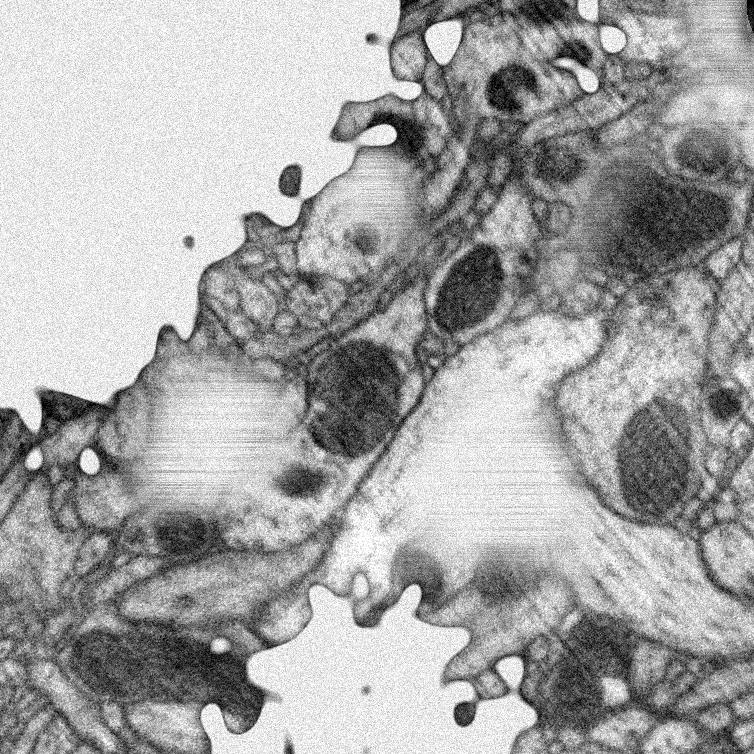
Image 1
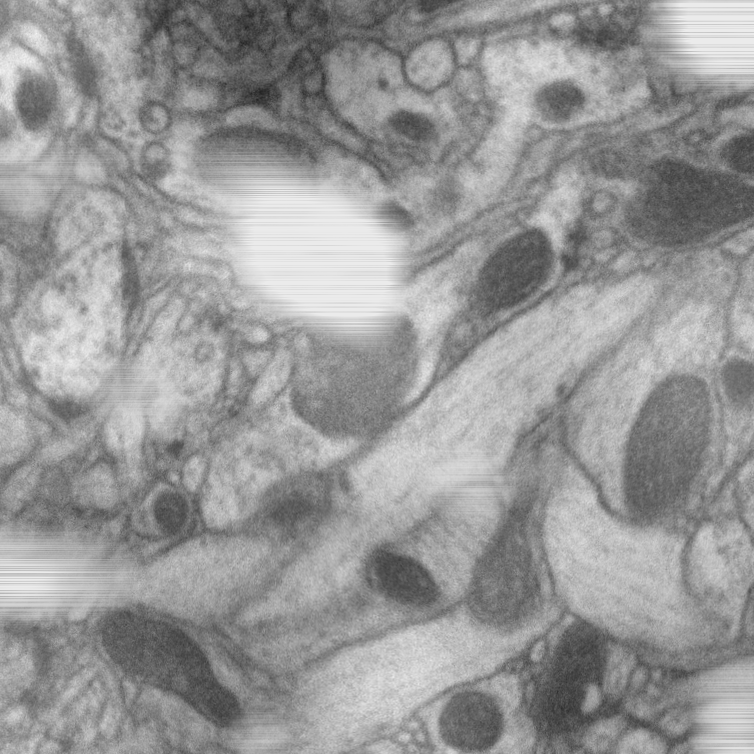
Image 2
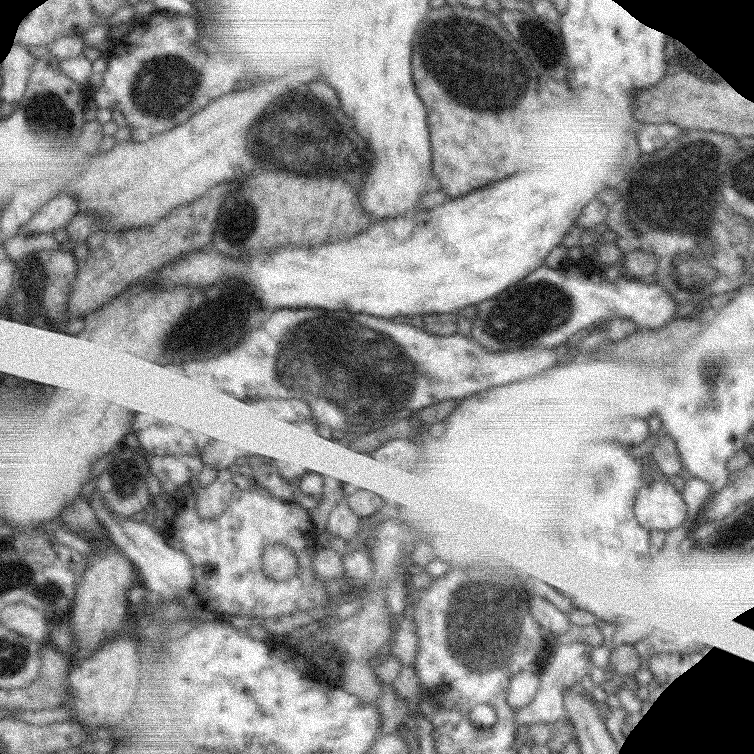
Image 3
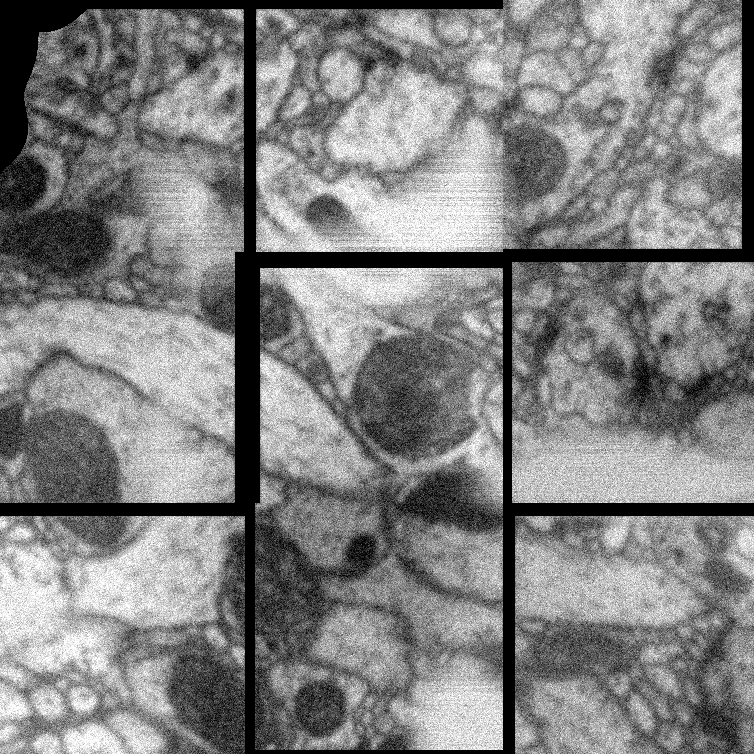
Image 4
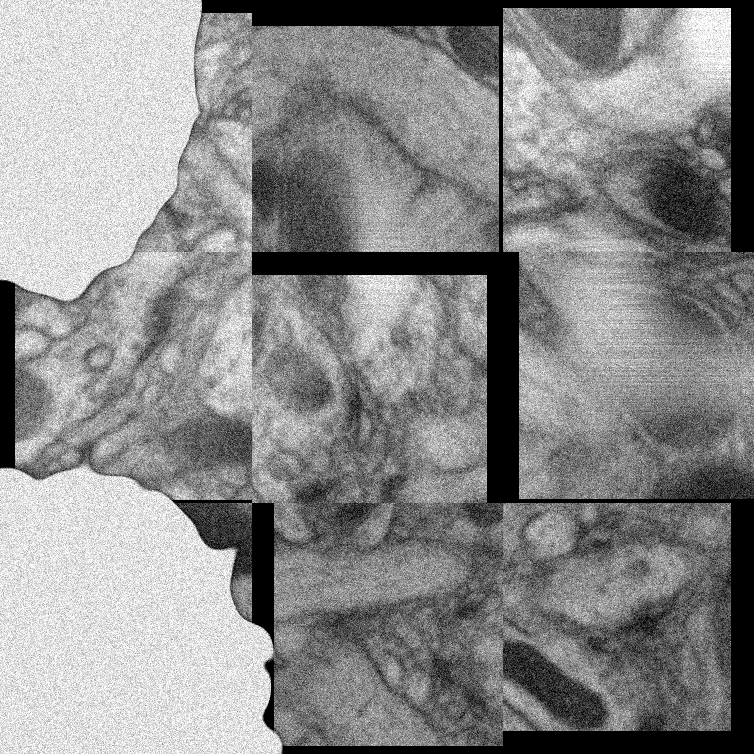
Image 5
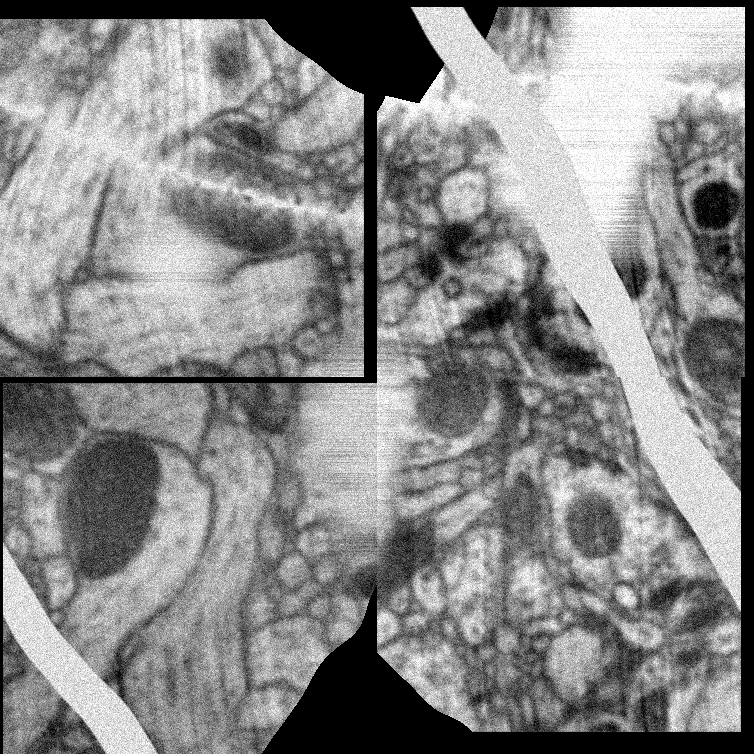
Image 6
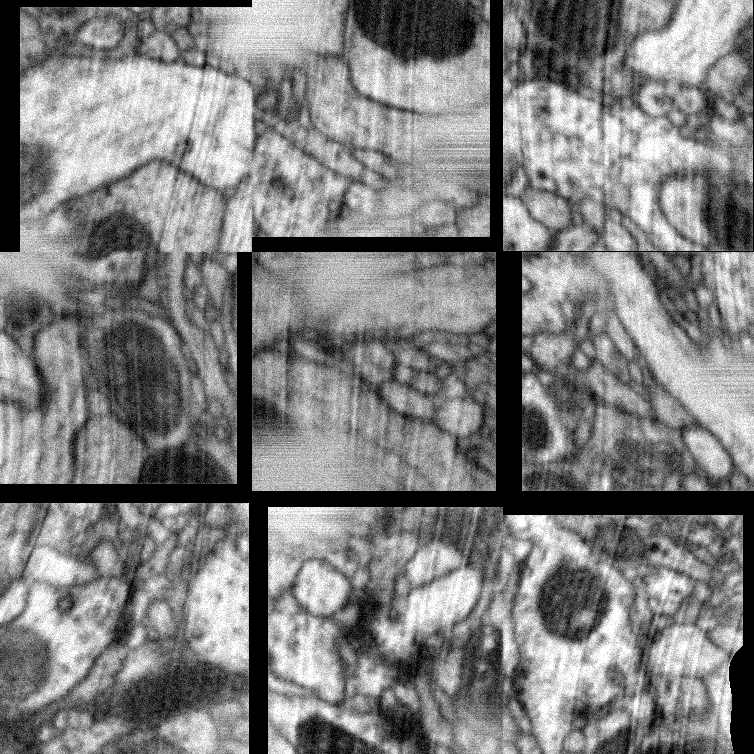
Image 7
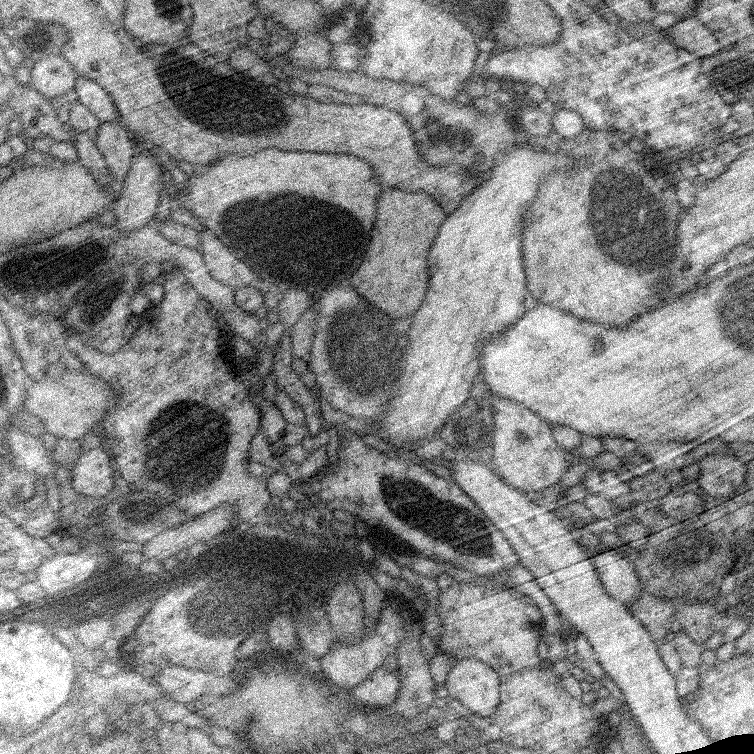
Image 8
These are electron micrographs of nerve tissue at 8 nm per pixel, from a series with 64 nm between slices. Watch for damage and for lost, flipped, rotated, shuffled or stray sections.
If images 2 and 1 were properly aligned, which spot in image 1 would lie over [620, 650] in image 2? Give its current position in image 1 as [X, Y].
[646, 645]

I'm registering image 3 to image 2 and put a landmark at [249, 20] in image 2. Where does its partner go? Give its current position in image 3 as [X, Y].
[597, 700]

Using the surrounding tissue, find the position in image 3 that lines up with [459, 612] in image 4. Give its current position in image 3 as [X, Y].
[107, 273]

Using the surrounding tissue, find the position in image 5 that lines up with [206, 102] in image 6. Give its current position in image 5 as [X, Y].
[252, 127]

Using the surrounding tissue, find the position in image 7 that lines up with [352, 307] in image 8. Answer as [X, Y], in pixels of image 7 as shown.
[150, 421]

